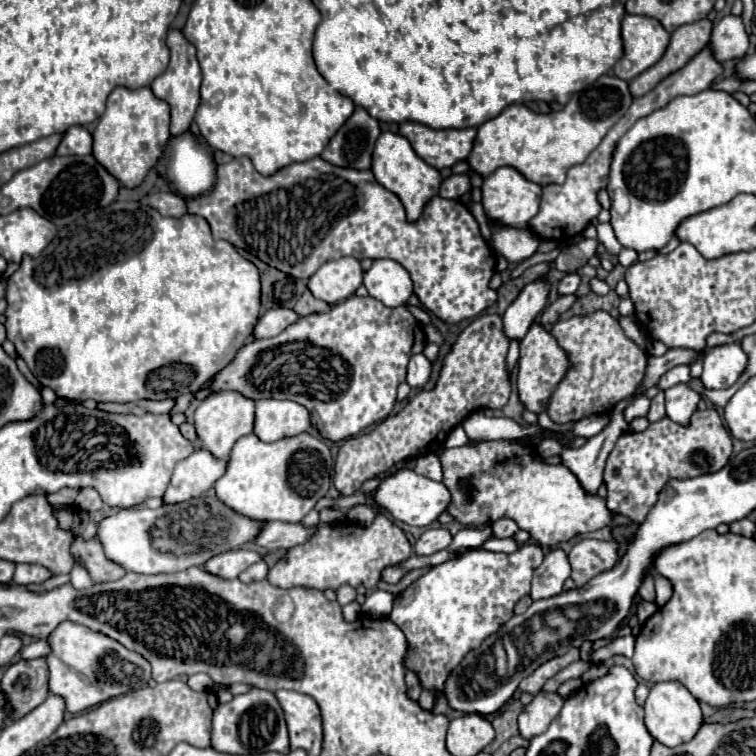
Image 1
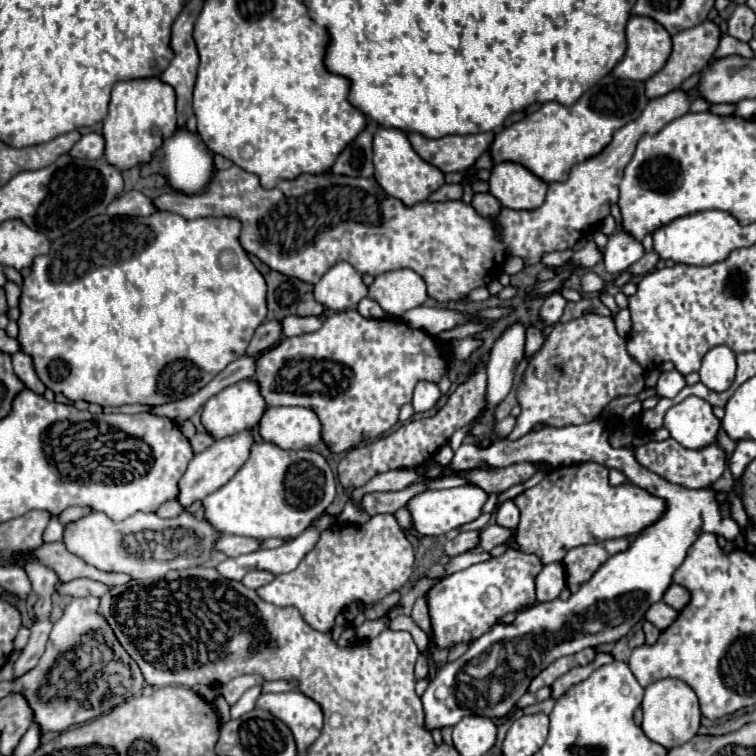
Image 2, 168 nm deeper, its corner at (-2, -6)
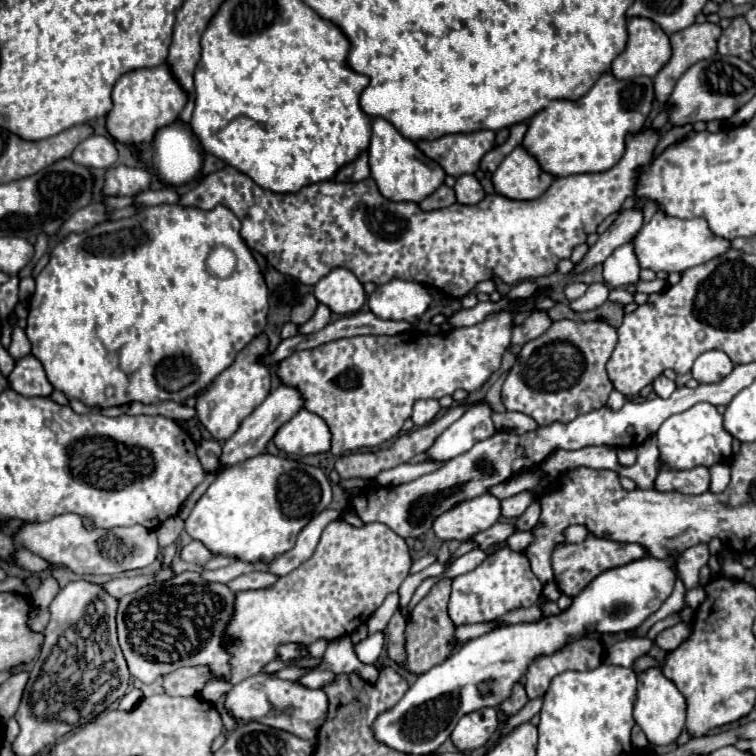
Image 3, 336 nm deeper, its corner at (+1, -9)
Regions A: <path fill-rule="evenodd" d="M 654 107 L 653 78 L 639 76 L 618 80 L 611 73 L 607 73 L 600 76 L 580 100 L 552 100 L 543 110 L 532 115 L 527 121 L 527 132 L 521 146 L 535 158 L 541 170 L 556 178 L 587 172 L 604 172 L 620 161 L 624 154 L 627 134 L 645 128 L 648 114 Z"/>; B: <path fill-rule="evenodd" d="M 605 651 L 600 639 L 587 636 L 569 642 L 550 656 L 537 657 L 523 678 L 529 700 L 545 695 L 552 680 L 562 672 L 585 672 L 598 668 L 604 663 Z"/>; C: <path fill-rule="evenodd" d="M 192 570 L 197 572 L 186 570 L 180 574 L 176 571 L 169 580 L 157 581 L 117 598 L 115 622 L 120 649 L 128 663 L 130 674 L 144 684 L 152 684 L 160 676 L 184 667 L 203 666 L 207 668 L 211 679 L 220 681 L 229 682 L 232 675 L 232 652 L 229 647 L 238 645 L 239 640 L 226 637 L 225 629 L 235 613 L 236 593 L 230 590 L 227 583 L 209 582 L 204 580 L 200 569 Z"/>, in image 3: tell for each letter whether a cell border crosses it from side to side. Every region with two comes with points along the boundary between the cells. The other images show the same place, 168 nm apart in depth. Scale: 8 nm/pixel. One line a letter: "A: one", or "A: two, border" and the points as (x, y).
A: one
B: one
C: one

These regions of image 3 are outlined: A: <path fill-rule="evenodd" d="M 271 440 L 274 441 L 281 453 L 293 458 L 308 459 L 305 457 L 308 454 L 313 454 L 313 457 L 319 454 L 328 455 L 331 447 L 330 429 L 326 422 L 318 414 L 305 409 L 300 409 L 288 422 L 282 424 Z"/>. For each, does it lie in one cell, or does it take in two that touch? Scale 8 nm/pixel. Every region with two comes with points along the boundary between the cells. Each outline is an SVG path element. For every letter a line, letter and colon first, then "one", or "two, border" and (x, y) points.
A: one

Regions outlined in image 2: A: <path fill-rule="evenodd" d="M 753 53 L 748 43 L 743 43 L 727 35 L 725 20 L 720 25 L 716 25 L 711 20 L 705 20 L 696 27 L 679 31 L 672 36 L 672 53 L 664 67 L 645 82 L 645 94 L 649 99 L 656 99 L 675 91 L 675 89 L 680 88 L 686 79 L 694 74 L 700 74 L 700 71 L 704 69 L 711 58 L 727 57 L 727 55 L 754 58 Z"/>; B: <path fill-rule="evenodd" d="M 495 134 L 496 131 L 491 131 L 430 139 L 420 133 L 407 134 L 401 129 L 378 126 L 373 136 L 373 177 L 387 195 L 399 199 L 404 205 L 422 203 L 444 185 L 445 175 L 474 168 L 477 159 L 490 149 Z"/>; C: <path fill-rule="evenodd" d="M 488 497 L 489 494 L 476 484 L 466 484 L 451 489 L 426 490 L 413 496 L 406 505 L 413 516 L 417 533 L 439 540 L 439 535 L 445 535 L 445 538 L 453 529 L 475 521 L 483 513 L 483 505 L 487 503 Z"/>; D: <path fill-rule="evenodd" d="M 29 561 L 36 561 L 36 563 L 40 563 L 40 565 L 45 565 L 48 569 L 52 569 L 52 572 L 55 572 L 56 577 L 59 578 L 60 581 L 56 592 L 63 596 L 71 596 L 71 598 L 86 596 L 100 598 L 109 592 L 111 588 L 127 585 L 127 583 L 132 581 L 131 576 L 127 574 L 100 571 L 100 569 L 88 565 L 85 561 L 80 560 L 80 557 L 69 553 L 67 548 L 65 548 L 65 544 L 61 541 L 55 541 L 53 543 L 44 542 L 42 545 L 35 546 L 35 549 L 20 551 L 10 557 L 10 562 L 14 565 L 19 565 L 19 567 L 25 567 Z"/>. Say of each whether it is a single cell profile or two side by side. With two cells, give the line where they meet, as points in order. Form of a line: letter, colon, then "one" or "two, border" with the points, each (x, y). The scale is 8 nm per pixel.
A: two, border (720, 25), (721, 36), (712, 54), (713, 57)
B: two, border (408, 134), (407, 138), (412, 148), (445, 174)
C: one
D: two, border (60, 583), (79, 577), (88, 577), (104, 582), (111, 587)

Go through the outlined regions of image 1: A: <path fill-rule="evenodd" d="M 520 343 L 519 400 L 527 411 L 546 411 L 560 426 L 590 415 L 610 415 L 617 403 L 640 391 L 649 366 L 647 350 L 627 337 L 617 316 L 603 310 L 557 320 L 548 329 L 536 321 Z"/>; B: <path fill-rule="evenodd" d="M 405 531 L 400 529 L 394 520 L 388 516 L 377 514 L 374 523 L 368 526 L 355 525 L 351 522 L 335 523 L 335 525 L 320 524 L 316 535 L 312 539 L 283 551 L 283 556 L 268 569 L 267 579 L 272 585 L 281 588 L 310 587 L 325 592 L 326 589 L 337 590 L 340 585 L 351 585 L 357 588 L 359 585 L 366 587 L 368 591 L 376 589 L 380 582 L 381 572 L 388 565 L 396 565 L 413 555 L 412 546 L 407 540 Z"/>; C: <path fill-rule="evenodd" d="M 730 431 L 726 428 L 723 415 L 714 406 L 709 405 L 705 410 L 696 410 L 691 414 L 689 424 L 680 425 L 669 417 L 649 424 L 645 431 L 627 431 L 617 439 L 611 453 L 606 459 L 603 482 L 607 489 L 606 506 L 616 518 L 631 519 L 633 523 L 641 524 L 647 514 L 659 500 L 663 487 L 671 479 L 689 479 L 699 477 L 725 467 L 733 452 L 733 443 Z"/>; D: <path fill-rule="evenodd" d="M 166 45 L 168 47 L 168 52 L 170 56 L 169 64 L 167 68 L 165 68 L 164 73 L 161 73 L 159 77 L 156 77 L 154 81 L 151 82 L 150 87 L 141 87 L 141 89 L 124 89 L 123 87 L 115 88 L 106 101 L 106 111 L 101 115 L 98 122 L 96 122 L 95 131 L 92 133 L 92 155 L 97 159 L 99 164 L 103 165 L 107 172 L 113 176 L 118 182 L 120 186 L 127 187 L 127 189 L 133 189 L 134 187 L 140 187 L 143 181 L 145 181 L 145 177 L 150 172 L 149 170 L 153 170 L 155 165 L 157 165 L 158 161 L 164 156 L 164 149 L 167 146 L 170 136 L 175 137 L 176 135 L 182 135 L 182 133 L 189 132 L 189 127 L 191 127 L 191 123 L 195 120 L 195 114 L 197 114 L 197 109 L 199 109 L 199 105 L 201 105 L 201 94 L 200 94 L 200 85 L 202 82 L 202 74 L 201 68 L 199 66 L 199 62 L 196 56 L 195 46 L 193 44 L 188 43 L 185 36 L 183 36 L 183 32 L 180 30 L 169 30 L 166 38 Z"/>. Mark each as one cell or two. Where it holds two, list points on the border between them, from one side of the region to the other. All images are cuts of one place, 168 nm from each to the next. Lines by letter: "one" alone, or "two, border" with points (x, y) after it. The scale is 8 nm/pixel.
A: two, border (548, 328), (549, 333), (566, 352), (570, 361), (570, 367), (548, 399), (546, 411)
B: one
C: one
D: two, border (151, 87), (151, 91), (169, 108), (170, 135)

